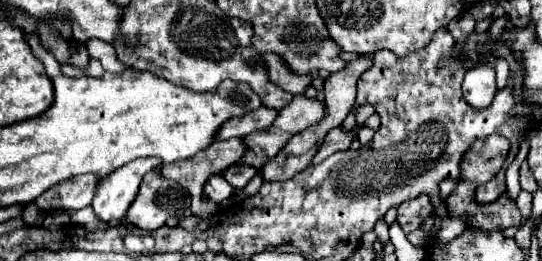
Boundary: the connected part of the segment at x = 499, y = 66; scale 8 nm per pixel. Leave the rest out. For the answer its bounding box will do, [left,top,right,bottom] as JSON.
[494,59,510,91]

